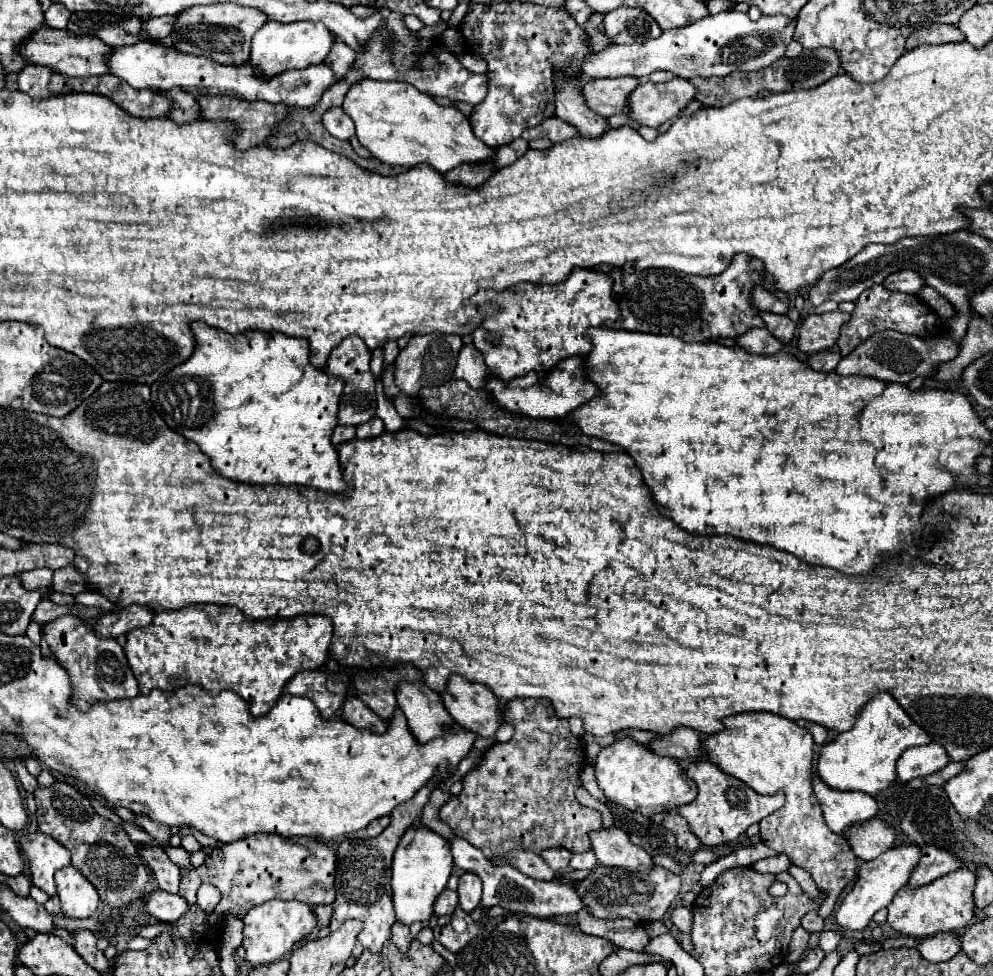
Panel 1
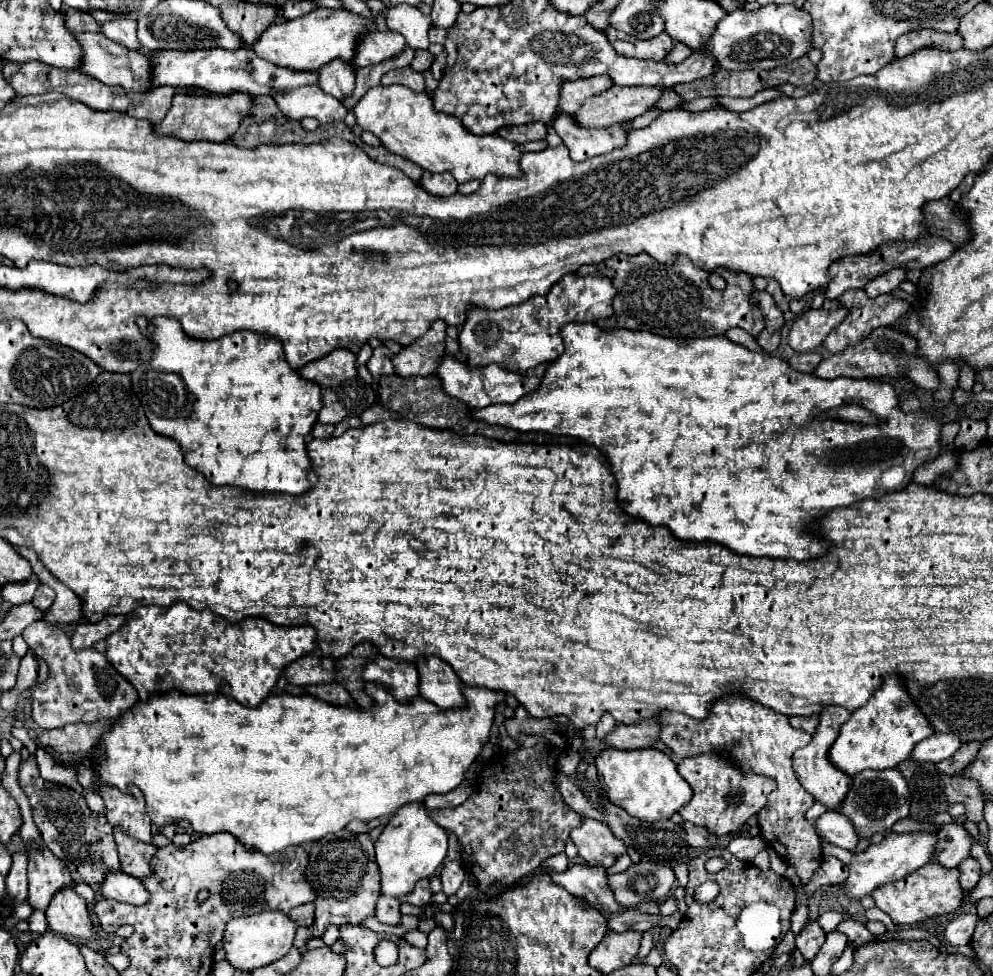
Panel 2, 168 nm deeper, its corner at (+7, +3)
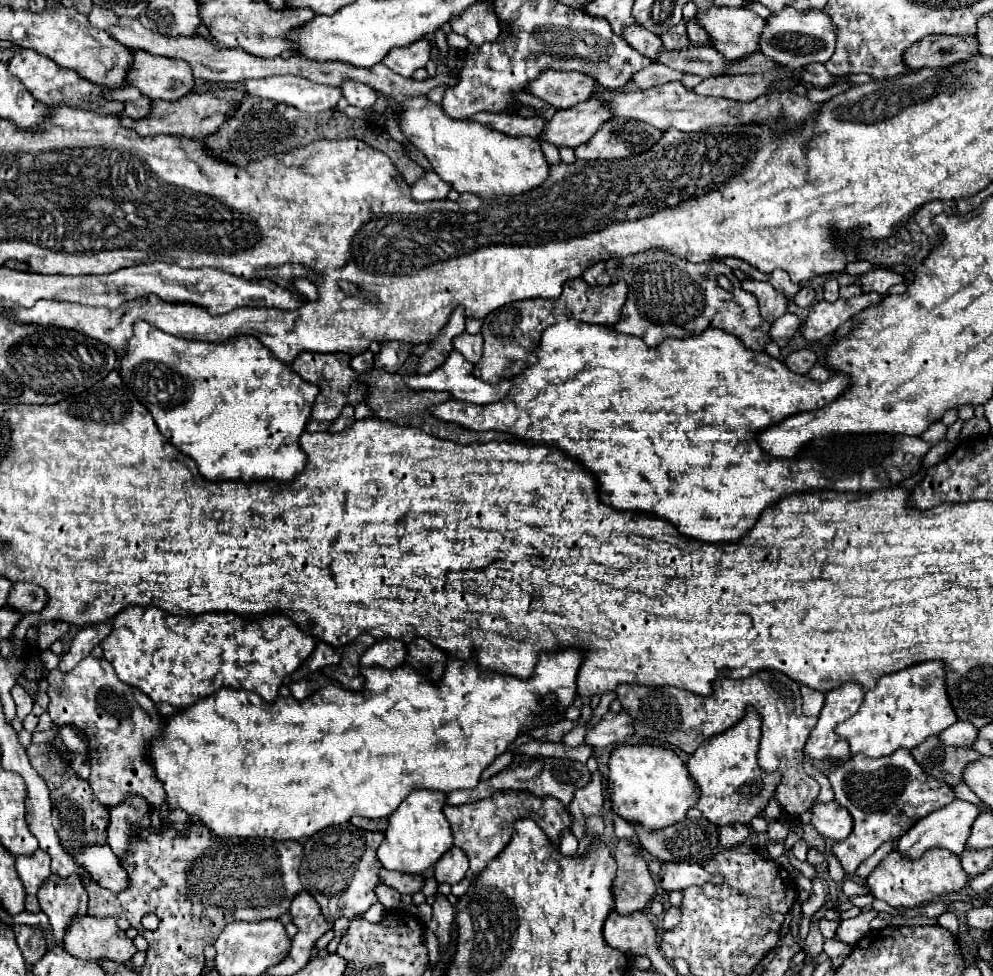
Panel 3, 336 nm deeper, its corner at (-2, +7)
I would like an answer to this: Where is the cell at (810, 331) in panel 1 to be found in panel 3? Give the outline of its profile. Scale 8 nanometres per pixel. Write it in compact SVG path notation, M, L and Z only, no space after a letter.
M863 293L859 296L853 296L849 300L837 300L837 302L817 302L805 324L801 326L801 334L805 340L821 340L825 336L831 336L843 322L851 320L859 312L863 312L869 306L875 306L883 300L885 296L877 293Z

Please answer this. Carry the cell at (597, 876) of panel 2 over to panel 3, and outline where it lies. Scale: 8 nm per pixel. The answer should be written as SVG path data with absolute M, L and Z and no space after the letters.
M619 840L615 848L617 876L613 880L615 910L621 916L643 912L655 898L655 882L647 870L641 848L633 840Z

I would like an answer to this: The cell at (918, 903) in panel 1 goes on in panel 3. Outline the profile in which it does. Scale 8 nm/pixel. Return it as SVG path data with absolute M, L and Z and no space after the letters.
M935 848L923 854L919 860L909 860L897 854L895 850L881 860L881 864L867 876L867 886L871 888L871 894L879 900L885 900L893 908L915 908L921 904L931 902L933 898L959 892L967 886L967 874L961 868L961 860L957 854Z

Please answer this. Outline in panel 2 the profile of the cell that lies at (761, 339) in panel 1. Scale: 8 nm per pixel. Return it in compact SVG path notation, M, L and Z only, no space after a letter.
M764 330L764 332L758 336L758 344L760 344L766 352L774 352L774 350L778 348L778 344L780 344L780 332L770 334L770 332Z

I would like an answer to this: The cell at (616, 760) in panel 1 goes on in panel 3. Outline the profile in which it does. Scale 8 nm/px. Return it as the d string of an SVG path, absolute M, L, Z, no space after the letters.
M621 744L609 758L609 796L621 818L659 830L685 818L685 812L699 800L699 788L673 750L649 744Z

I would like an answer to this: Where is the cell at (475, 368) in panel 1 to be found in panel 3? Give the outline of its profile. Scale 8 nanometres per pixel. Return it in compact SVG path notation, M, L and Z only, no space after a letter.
M461 334L457 340L453 340L453 346L457 352L461 352L469 362L477 364L483 350L483 336L481 334Z

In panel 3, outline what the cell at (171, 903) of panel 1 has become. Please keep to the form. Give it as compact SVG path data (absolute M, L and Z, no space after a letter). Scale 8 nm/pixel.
M109 844L71 848L71 856L79 866L91 872L91 880L101 888L107 888L111 892L129 888L129 874L125 868L121 868L121 862L117 860Z

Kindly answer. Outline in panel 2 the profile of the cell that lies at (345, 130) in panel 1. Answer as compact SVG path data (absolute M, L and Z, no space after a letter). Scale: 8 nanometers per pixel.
M308 84L296 90L280 90L270 92L276 100L280 112L290 120L304 120L308 116L318 118L320 124L338 122L346 116L346 106L334 96L320 90L316 84Z

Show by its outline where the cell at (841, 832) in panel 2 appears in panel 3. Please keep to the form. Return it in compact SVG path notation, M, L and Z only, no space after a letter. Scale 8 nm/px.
M835 800L827 804L813 804L811 824L821 836L837 842L845 840L845 836L853 832L853 820L849 812L843 806L839 806Z

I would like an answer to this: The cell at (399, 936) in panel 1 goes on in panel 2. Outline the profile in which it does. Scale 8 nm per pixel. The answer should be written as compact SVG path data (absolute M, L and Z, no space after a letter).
M380 894L378 904L376 904L376 918L384 924L400 924L400 900Z

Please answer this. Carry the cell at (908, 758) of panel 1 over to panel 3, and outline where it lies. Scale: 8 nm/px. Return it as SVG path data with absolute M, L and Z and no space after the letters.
M957 720L951 728L947 728L945 732L939 734L939 740L945 746L963 746L963 748L971 748L973 742L977 740L977 728L971 722L963 722Z

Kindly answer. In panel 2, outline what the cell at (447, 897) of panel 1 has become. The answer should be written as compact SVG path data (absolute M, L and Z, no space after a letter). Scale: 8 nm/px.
M428 878L424 880L418 880L412 888L412 892L408 892L406 896L400 896L400 902L408 902L408 904L414 904L414 906L424 906L428 904L432 898L432 892L430 892L430 884L428 884Z

